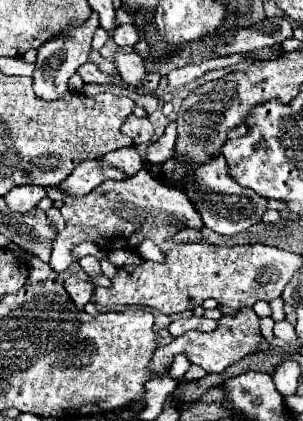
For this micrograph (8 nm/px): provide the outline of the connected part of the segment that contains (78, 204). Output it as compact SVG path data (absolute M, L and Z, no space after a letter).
M138 171L132 179L126 181L104 181L92 193L82 197L70 197L60 187L46 187L50 199L60 199L64 205L60 209L66 229L60 231L62 239L52 241L52 259L50 267L54 271L66 271L78 259L72 255L72 249L84 241L96 243L104 251L130 249L136 251L144 239L162 245L166 239L174 237L180 227L202 229L204 223L190 199L176 187L156 181L148 171Z

